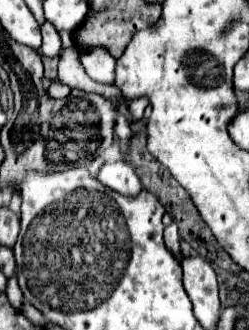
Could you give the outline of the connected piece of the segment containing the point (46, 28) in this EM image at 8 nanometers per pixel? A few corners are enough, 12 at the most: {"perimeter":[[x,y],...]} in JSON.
{"perimeter":[[48,21],[42,25],[40,53],[56,57],[62,51],[60,35]]}

